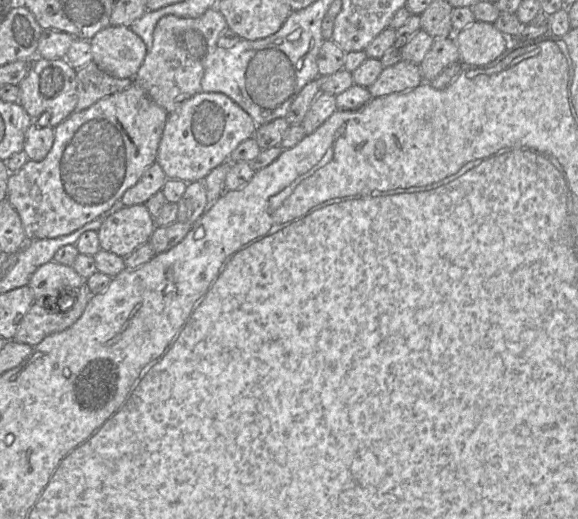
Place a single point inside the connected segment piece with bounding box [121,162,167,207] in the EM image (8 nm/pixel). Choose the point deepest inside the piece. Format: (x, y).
(153, 179)

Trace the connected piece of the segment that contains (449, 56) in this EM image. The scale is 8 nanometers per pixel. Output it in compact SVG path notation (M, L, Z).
M453 37L436 38L419 64L423 82L431 82L454 63L459 63L459 52Z

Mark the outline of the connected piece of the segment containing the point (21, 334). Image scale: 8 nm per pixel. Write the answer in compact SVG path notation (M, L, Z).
M84 284L78 290L75 306L67 313L50 312L35 301L20 321L12 340L34 347L45 337L68 329L81 317L90 296Z

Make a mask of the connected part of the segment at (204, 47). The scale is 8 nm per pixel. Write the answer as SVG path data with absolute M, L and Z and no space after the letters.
M217 7L208 9L196 18L181 18L174 15L162 17L153 32L152 49L133 78L157 105L168 114L175 111L184 101L201 90L204 61L209 51L214 51L220 33L228 27Z

